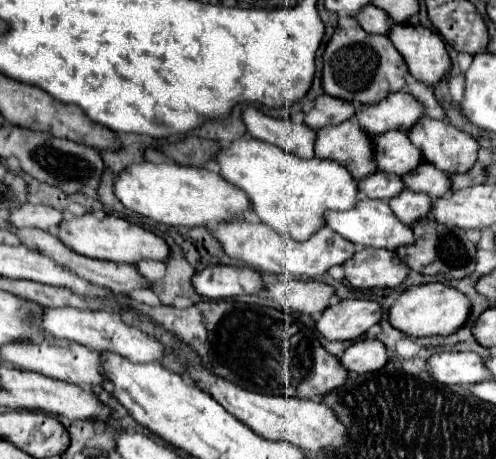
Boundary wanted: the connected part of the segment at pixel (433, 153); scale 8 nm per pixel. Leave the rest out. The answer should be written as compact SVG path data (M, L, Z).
M424 116L422 120L418 120L414 124L414 128L410 130L408 138L412 140L412 144L422 152L424 160L428 160L430 164L434 164L438 170L444 170L448 174L464 174L468 172L476 160L478 160L478 150L480 144L476 138L472 138L470 134L454 128L450 122L440 122L440 120L430 120L428 116Z

